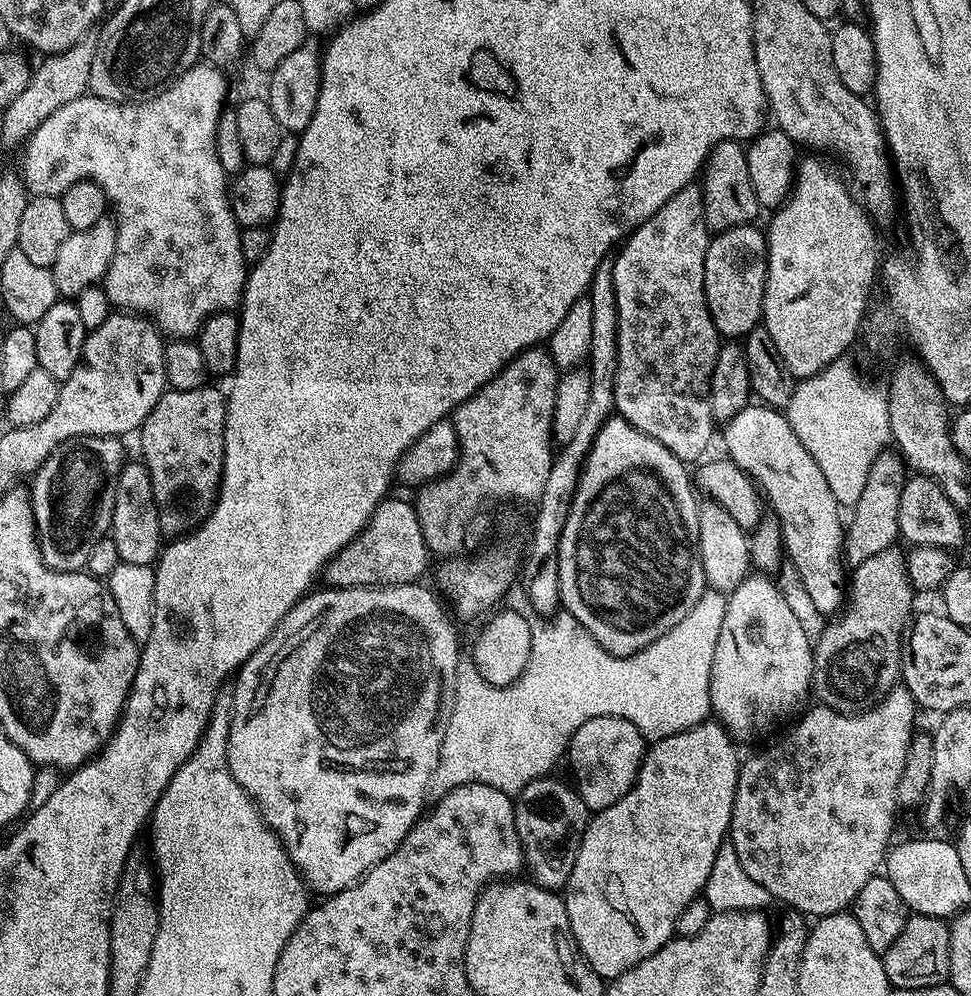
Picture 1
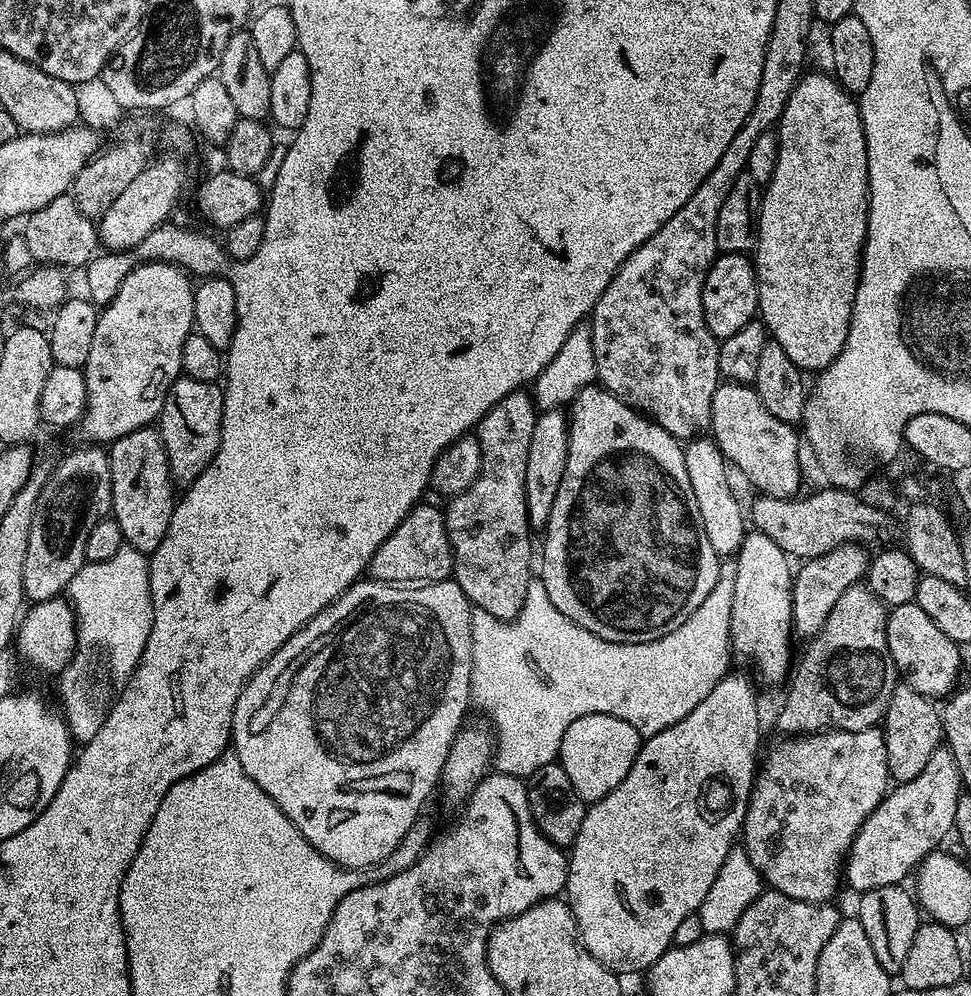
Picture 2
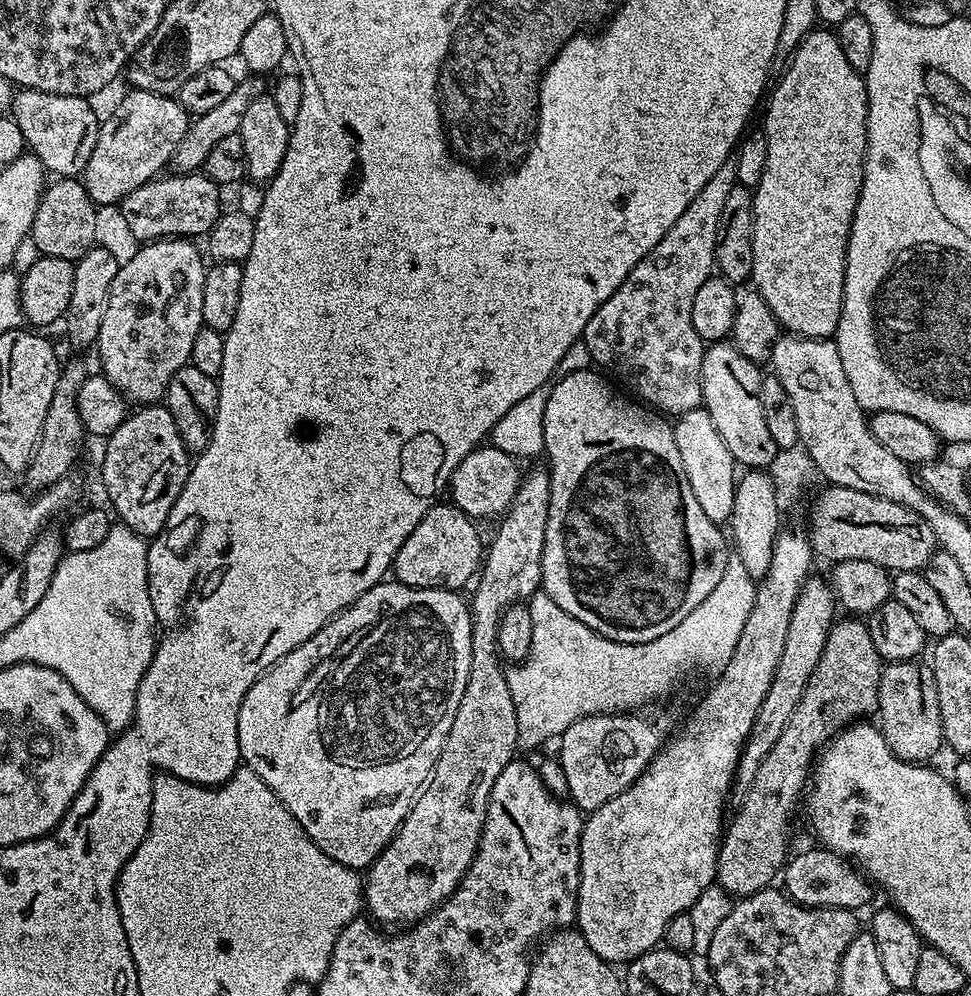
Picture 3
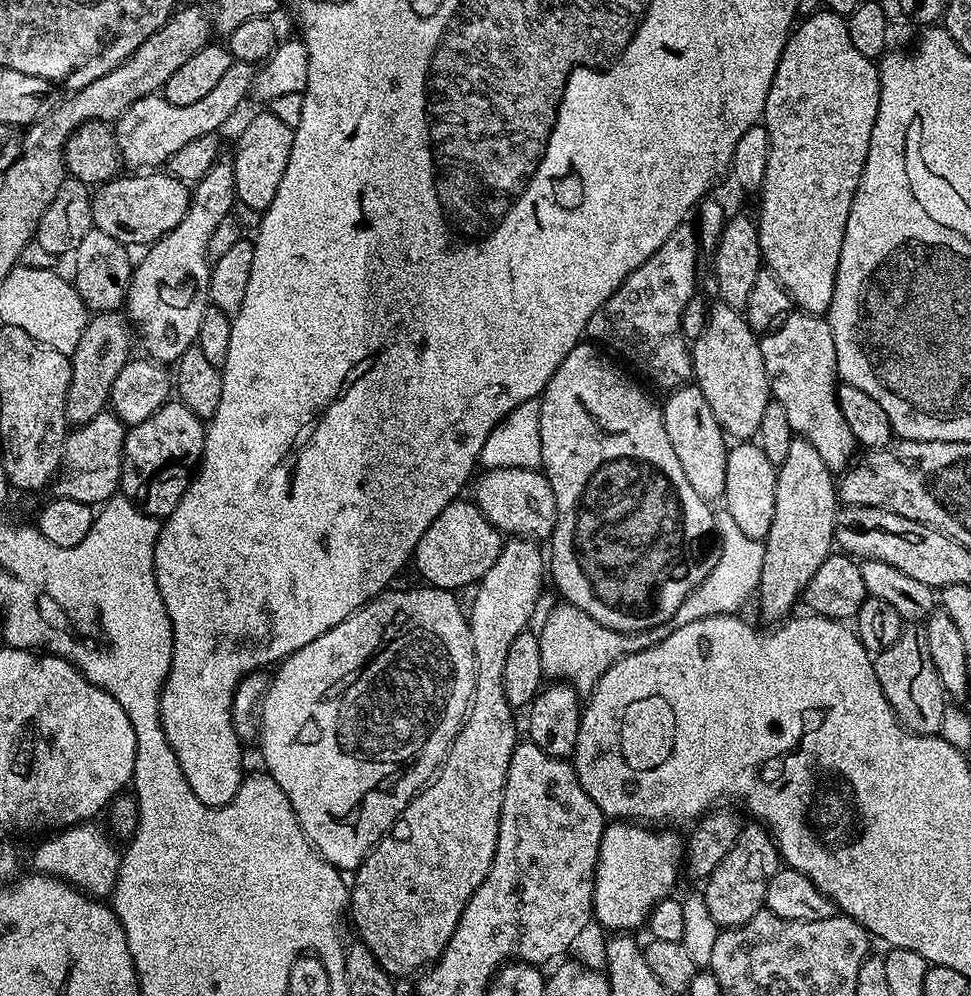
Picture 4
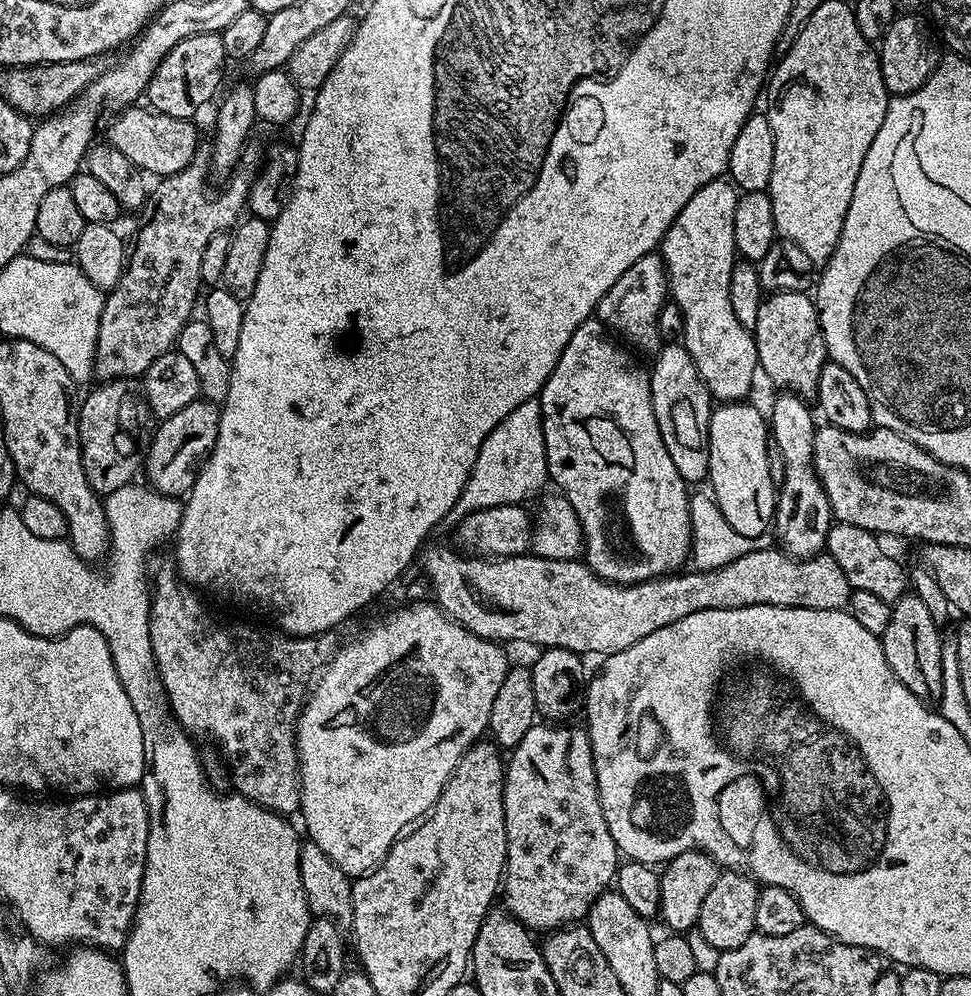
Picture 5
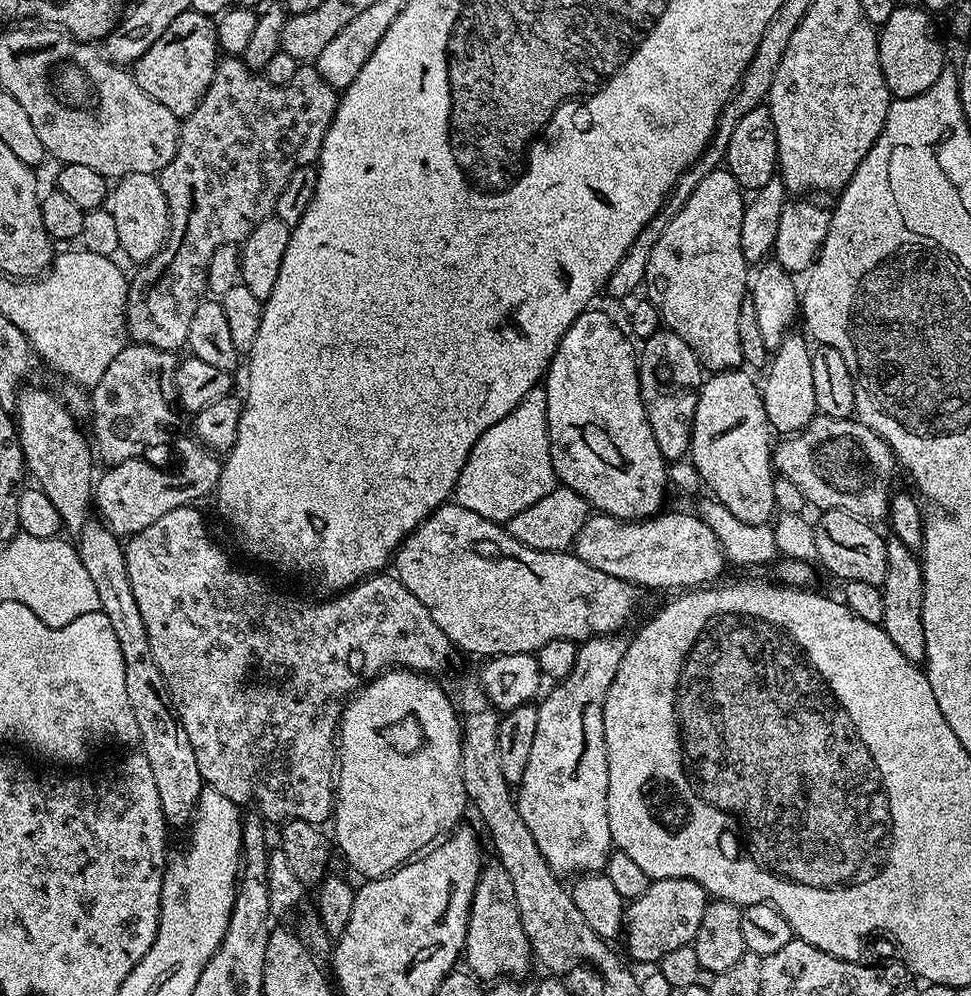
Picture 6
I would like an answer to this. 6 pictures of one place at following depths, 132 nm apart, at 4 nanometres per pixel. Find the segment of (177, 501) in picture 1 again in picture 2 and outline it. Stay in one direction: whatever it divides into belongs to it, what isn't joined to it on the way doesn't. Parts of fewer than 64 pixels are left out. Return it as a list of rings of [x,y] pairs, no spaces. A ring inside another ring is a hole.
[[[181,375],[166,394],[166,402],[158,417],[158,431],[168,459],[168,474],[177,485],[192,484],[210,466],[222,438],[224,390],[219,383],[198,382]]]

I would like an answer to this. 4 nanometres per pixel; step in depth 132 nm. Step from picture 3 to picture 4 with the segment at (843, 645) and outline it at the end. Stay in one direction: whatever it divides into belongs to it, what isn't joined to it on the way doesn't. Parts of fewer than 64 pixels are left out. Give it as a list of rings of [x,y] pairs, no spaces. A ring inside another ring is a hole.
[[[748,822],[743,825],[738,834],[738,842],[714,866],[714,874],[710,874],[702,884],[702,895],[706,906],[710,909],[710,918],[714,918],[717,928],[737,928],[754,914],[765,907],[767,887],[777,871],[782,867],[780,849],[777,848],[772,833],[759,822]]]

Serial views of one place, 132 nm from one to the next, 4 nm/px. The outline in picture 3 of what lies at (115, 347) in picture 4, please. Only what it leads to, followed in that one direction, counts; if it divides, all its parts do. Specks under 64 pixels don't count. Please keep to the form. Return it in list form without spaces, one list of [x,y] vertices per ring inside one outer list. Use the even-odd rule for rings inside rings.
[[[72,360],[63,365],[58,378],[58,386],[54,386],[54,398],[50,398],[50,410],[46,410],[46,422],[42,422],[42,434],[38,446],[34,450],[34,458],[29,462],[28,469],[22,473],[22,480],[32,490],[43,490],[69,475],[68,471],[76,464],[80,451],[84,448],[86,433],[84,423],[78,414],[78,390],[80,384],[90,375],[80,360]]]

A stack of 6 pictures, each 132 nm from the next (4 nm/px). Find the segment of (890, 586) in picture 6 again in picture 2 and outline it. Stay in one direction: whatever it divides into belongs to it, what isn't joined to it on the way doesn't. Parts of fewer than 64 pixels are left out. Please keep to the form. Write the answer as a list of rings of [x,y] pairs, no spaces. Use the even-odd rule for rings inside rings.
[[[897,683],[894,694],[890,698],[888,708],[884,711],[882,731],[888,755],[888,774],[893,781],[918,778],[930,762],[930,754],[941,747],[944,727],[941,724],[941,709],[935,708],[929,697],[918,694],[909,684]]]

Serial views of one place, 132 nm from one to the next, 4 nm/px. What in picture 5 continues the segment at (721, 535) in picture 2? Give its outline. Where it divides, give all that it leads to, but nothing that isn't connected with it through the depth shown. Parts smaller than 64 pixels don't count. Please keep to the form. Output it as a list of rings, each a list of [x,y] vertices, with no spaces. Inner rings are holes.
[[[668,342],[655,353],[656,365],[651,365],[650,398],[654,406],[654,418],[658,422],[658,434],[670,450],[670,459],[682,474],[685,484],[707,481],[710,466],[708,449],[708,423],[712,417],[714,401],[708,393],[708,387],[702,382],[694,366],[694,358],[686,351],[683,343]]]

